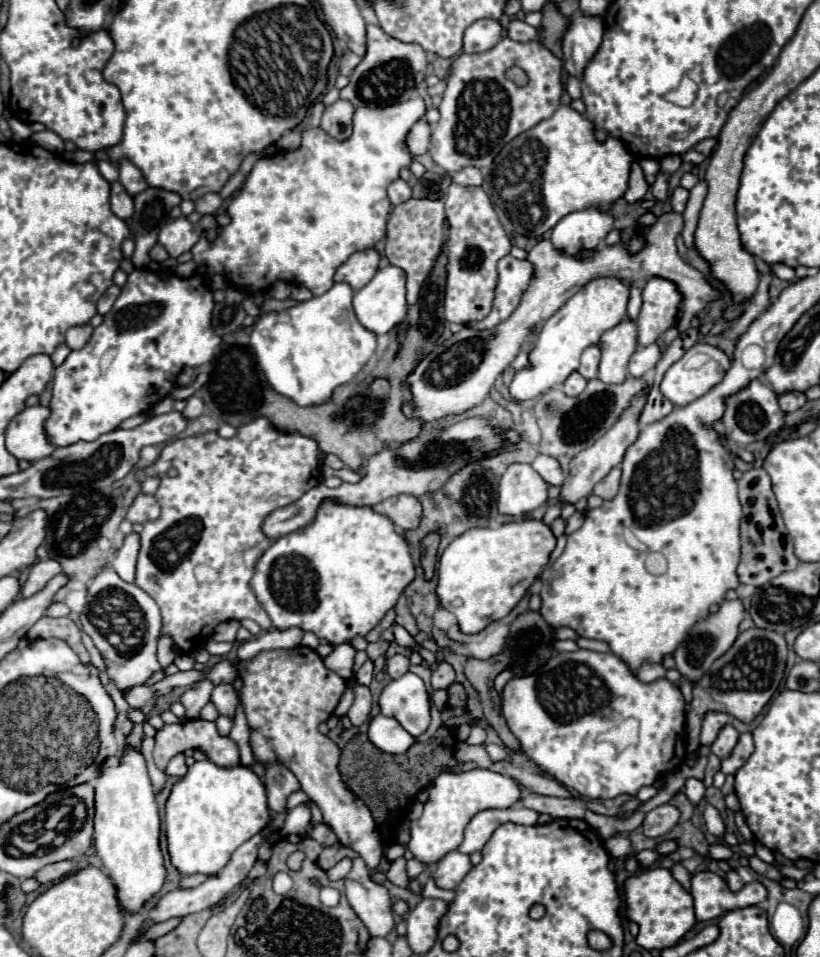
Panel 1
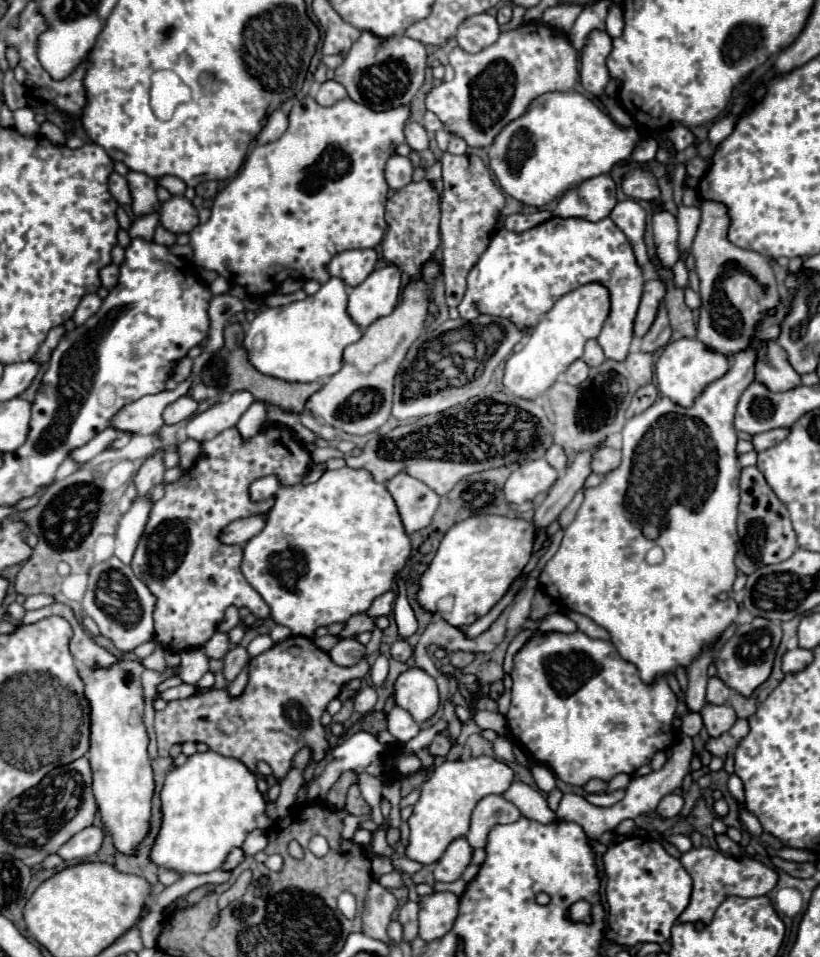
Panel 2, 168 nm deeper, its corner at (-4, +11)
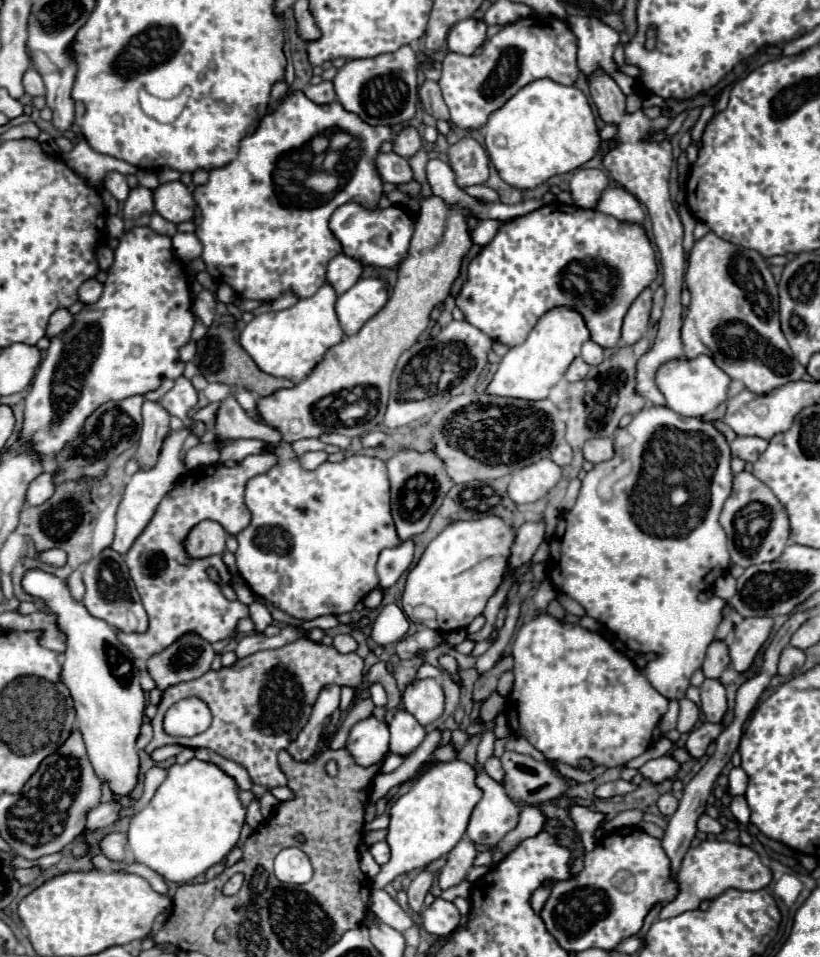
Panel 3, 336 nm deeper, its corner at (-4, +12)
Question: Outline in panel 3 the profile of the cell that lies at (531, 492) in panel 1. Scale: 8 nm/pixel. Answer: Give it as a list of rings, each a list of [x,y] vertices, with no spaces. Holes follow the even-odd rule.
[[[542,458],[542,462],[534,462],[512,476],[508,484],[508,496],[516,504],[542,500],[556,486],[560,476],[560,466],[550,458]]]

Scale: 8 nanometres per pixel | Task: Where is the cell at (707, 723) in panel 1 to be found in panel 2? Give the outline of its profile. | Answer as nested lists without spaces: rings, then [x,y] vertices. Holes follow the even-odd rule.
[[[712,677],[708,679],[708,691],[706,691],[706,703],[712,703],[712,705],[724,705],[730,697],[730,689],[718,679],[718,677]]]

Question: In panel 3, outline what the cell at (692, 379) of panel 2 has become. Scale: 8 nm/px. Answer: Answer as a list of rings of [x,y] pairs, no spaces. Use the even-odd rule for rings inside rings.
[[[698,356],[692,360],[682,358],[678,362],[670,362],[670,366],[662,366],[662,370],[658,370],[656,374],[656,382],[658,390],[666,398],[666,406],[680,416],[692,418],[702,418],[704,414],[714,412],[718,406],[724,404],[730,390],[730,376],[722,372],[712,358],[706,356]]]

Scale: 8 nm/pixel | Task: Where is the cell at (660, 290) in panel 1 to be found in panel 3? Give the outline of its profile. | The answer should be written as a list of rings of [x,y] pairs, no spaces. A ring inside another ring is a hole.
[[[646,288],[628,308],[626,316],[624,316],[624,324],[622,324],[622,336],[620,342],[622,344],[634,344],[638,342],[650,324],[650,308],[652,308],[652,290]]]

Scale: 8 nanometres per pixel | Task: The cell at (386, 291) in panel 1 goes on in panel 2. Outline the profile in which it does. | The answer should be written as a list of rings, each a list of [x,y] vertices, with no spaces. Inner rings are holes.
[[[396,265],[376,269],[350,291],[348,313],[362,329],[368,329],[374,321],[390,315],[396,309],[400,291],[402,275]]]

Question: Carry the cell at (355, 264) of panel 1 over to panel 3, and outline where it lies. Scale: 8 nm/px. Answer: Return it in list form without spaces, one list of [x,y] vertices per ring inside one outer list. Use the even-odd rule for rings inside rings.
[[[338,254],[330,260],[328,272],[326,272],[326,284],[330,284],[336,294],[344,294],[362,274],[362,264],[354,262],[354,258],[348,258],[344,254]]]

